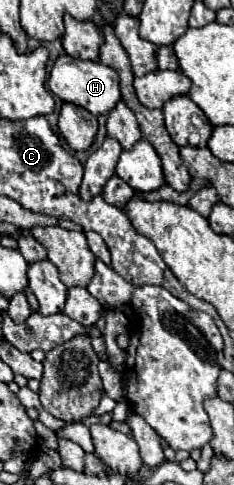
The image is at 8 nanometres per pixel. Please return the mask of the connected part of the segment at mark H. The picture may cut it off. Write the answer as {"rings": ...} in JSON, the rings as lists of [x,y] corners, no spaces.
{"rings":[[[62,54],[50,72],[50,90],[60,96],[64,102],[76,104],[86,108],[88,112],[92,112],[94,116],[100,114],[108,114],[116,102],[120,100],[120,86],[118,86],[118,72],[100,64],[100,62],[86,62],[86,60],[78,60],[72,58],[68,54]]]}

